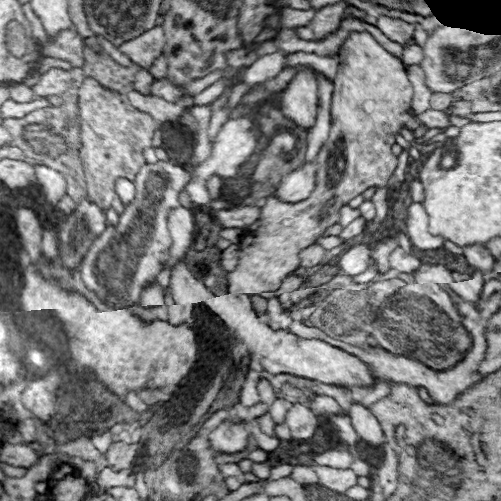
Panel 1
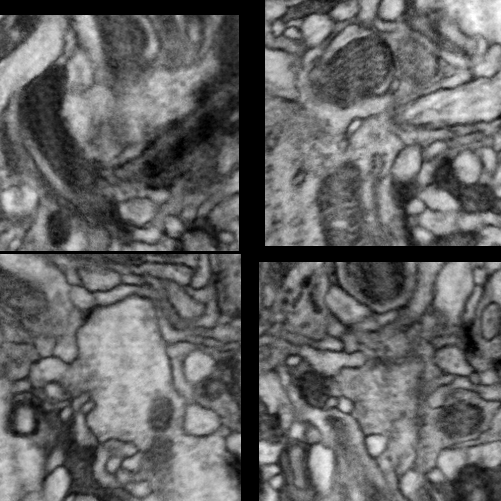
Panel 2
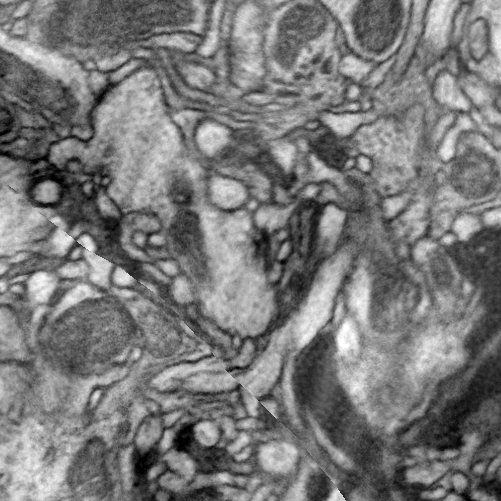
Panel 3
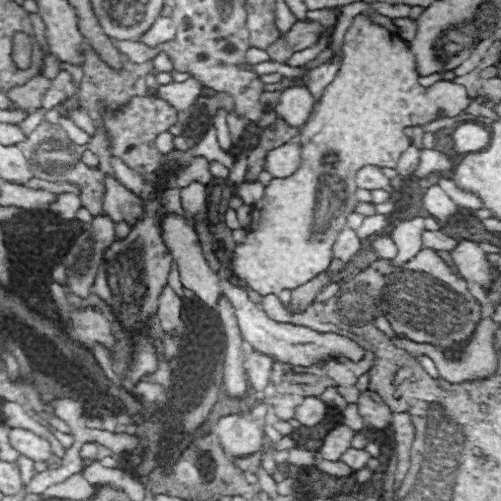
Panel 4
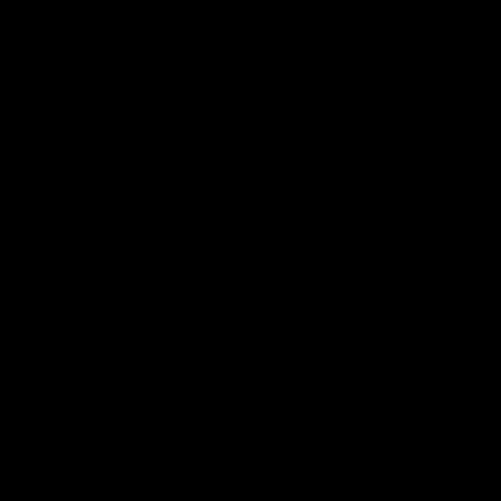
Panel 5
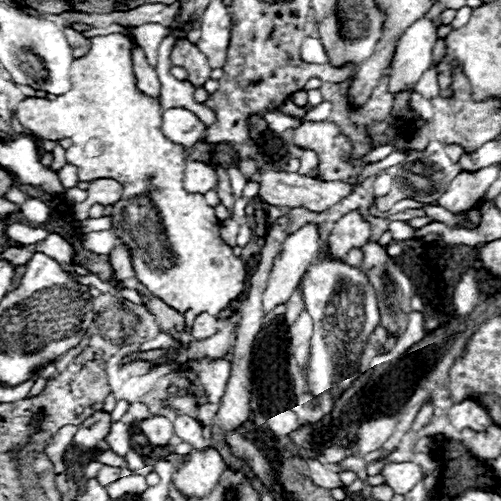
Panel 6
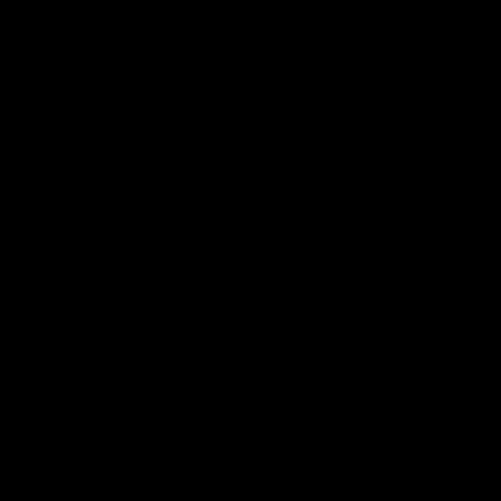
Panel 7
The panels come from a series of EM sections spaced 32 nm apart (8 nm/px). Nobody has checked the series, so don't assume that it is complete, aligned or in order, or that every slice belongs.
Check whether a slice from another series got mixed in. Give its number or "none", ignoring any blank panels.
none

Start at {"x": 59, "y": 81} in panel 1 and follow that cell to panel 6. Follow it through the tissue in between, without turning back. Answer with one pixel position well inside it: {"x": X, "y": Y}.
{"x": 419, "y": 105}

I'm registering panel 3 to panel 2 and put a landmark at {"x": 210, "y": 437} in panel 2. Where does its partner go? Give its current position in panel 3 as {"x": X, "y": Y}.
{"x": 237, "y": 211}

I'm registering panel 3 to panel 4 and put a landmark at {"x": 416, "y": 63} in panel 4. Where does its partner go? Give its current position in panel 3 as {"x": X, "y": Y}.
{"x": 94, "y": 116}

